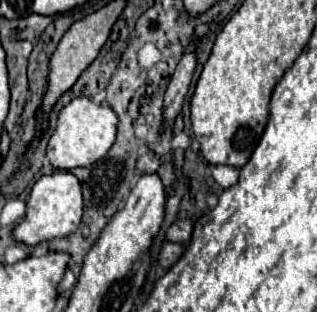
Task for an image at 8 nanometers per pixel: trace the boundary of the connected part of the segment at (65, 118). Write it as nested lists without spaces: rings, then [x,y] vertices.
[[[79,96],[71,100],[59,114],[57,128],[47,146],[47,158],[55,170],[73,170],[77,166],[91,166],[101,160],[115,142],[117,136],[117,114],[105,106],[95,104],[87,96]]]

